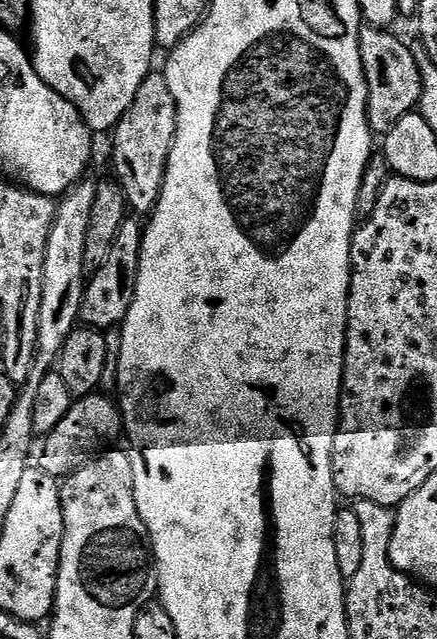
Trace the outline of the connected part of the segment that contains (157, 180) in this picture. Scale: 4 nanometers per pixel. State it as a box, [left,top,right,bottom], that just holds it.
[111,73,177,217]

